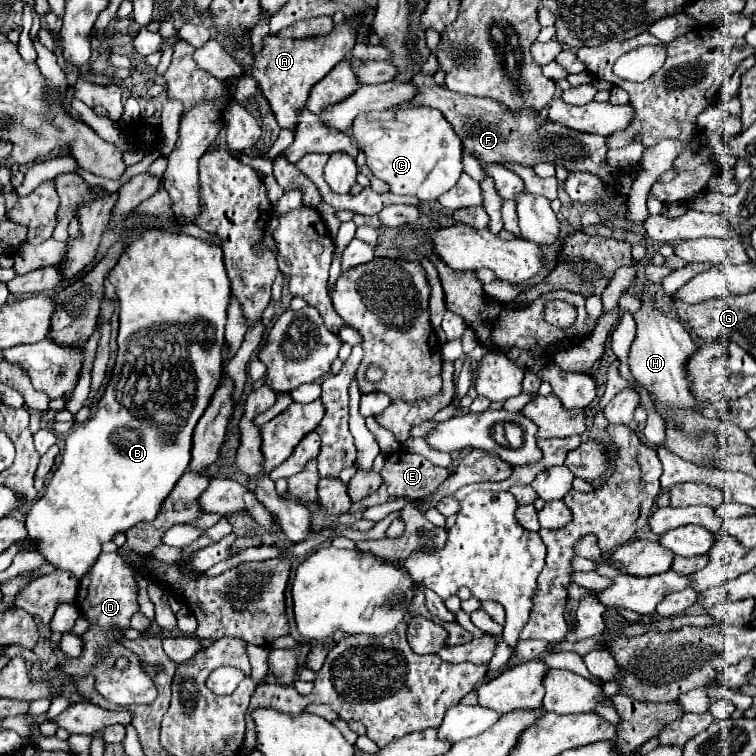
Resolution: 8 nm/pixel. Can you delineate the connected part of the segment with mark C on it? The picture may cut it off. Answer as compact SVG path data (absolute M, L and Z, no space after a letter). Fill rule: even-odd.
M411 106L399 112L397 116L381 112L355 118L351 124L351 138L357 142L359 152L365 154L373 176L387 182L393 194L413 194L423 202L437 200L457 184L463 172L461 140L435 108Z

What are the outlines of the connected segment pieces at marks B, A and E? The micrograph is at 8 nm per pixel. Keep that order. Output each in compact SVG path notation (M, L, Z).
M151 228L151 230L139 230L135 234L135 242L127 242L127 250L123 250L123 256L117 260L115 268L109 272L109 282L115 286L115 292L119 296L119 352L117 352L117 362L113 368L111 382L105 390L105 396L97 404L97 412L93 418L89 418L85 424L79 424L65 440L65 454L61 460L59 470L53 474L49 486L45 488L45 494L33 502L25 516L25 528L29 534L31 544L37 548L37 552L45 558L47 564L51 564L55 570L67 570L73 572L75 578L83 578L87 570L95 564L95 558L101 552L103 542L113 540L117 534L127 532L129 528L141 524L141 522L153 522L159 516L159 510L163 506L163 498L171 494L175 482L187 472L189 462L191 462L191 434L197 424L197 420L203 416L215 388L221 382L221 348L223 348L223 332L225 332L225 320L227 320L227 304L229 304L229 294L231 294L231 282L227 278L223 258L221 258L221 248L187 236L187 234L177 234L165 228Z
M345 20L343 24L335 26L333 32L325 38L311 38L311 40L285 40L279 36L263 38L263 48L253 56L253 76L261 84L261 92L269 100L281 130L295 132L299 112L305 108L311 88L327 72L331 72L335 64L345 60L345 50L347 58L351 56L357 28L359 20Z
M391 452L387 454L389 460L389 468L385 472L385 480L381 484L381 488L377 492L373 492L371 496L359 500L359 502L353 502L351 508L349 508L349 514L355 514L363 508L369 508L369 506L375 506L375 504L385 504L389 496L399 496L399 498L409 498L411 502L421 502L421 500L427 500L429 496L433 496L439 486L443 484L443 480L449 478L449 472L445 468L439 468L435 464L431 464L427 458L420 454L411 454L410 452Z

